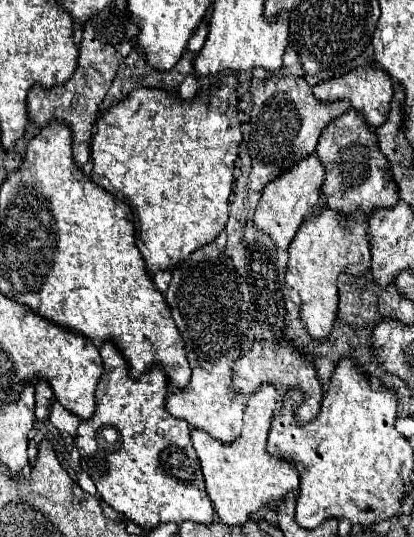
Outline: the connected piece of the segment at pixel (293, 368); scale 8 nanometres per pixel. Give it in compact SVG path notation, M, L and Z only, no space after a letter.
M257 340L249 352L241 354L241 358L237 358L237 362L233 362L233 386L243 394L253 394L263 382L273 382L275 386L281 386L283 392L293 386L299 386L307 394L307 398L295 410L297 420L311 422L317 416L321 398L323 398L323 388L317 378L317 370L315 370L311 354L301 354L301 350L297 350L295 346L289 346L289 342L285 342L285 340L283 342Z

